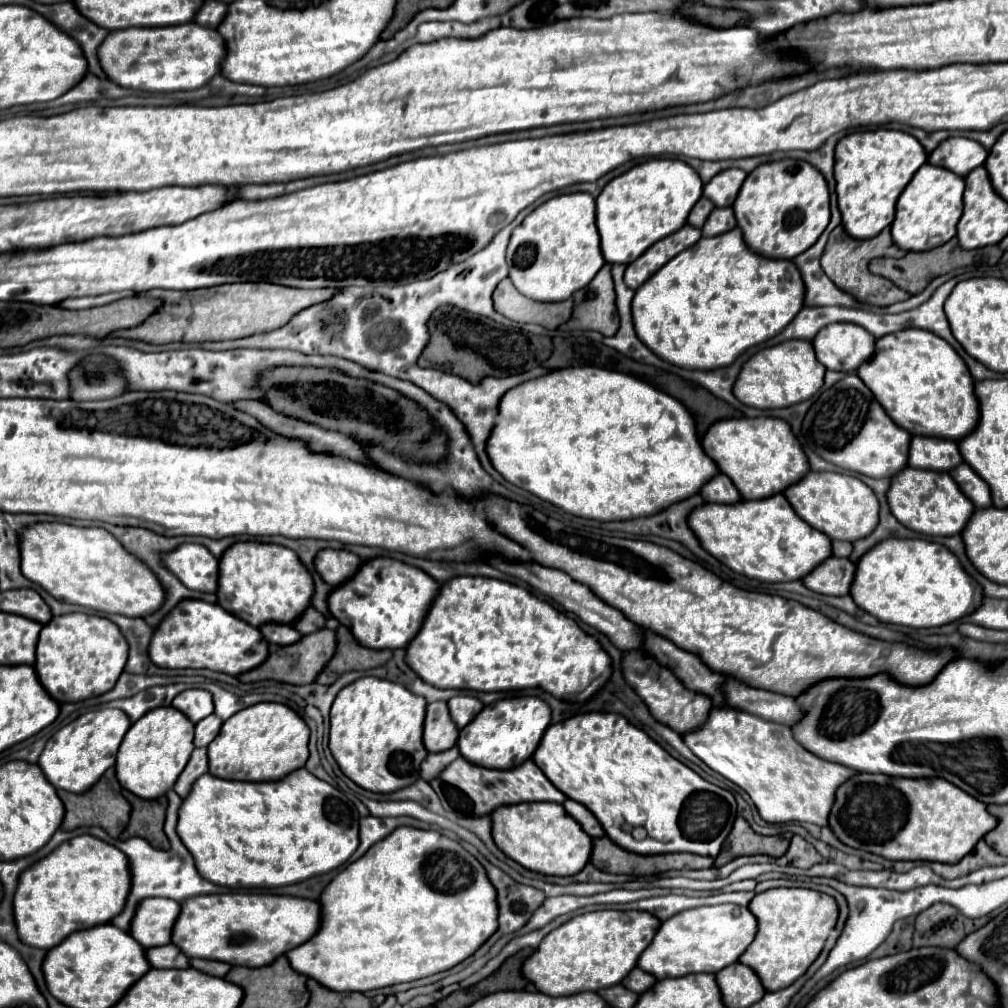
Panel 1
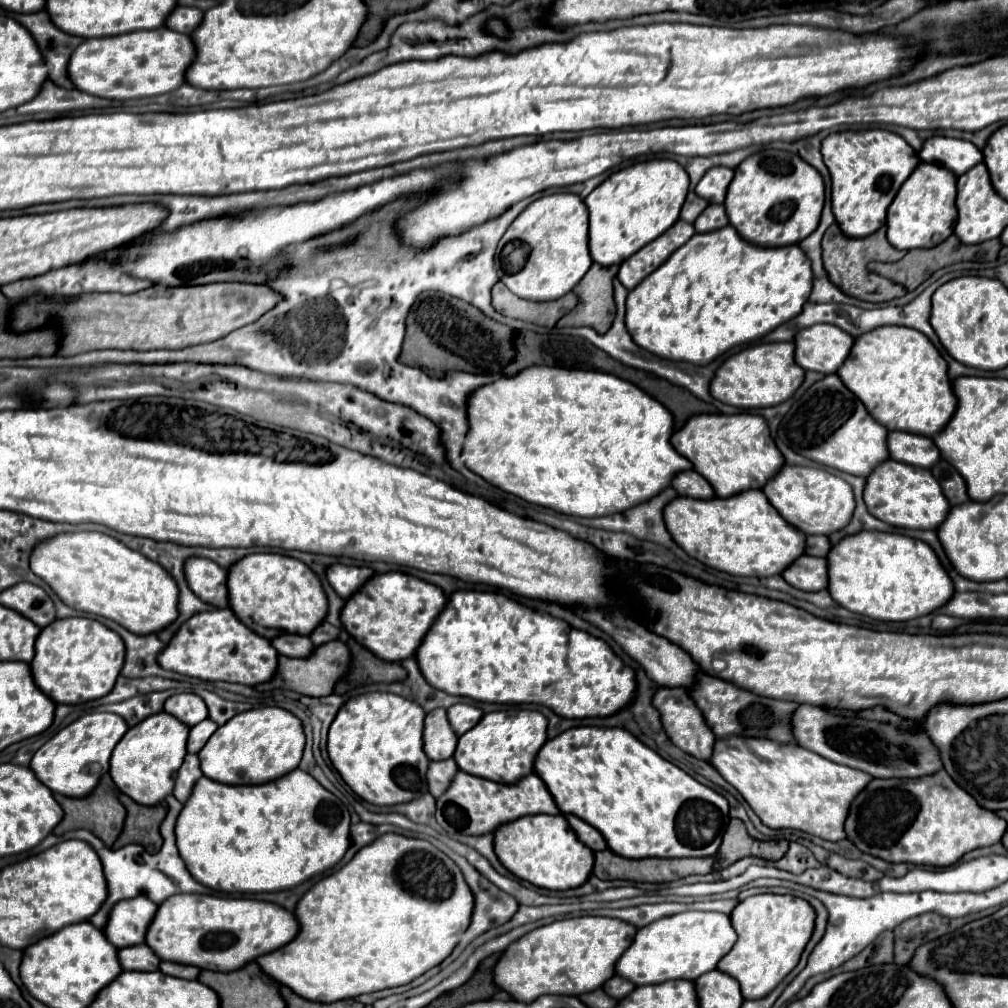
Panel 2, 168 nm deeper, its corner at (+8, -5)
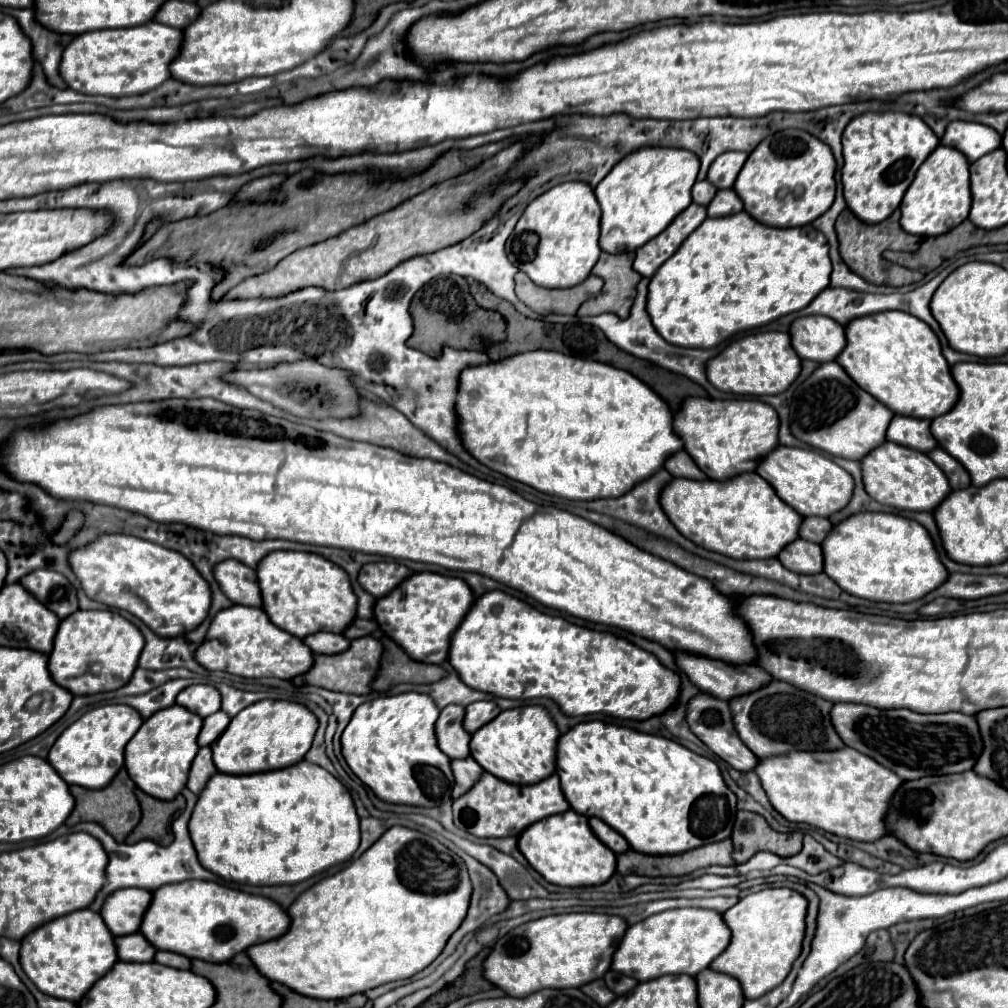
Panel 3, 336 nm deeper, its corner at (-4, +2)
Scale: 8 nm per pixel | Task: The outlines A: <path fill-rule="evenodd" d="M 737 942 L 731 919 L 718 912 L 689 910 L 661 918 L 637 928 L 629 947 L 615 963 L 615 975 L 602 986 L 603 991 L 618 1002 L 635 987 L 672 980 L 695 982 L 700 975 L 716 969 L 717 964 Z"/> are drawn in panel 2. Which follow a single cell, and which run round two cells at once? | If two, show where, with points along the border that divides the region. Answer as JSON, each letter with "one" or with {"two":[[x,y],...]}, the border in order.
{"A":{"two":[[615,975],[619,974],[636,985]]}}

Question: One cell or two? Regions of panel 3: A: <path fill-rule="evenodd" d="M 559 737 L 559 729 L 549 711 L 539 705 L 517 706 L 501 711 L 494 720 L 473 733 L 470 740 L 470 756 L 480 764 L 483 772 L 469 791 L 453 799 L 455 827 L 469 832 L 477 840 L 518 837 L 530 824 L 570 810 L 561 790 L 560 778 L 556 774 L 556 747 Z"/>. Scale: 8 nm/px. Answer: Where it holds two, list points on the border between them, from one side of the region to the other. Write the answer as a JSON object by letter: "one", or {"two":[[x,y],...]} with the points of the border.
{"A":{"two":[[483,771],[489,771],[498,777],[517,784],[534,783],[553,772],[555,773]]}}

